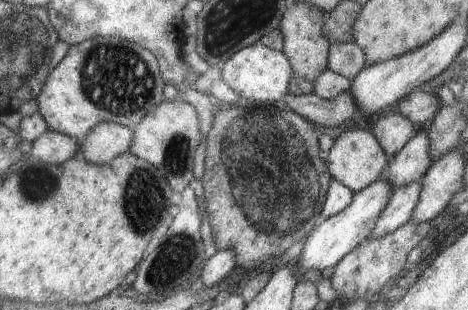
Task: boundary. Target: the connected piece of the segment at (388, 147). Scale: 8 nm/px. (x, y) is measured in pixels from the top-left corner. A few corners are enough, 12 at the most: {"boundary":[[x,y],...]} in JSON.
{"boundary":[[398,112],[369,129],[389,159],[418,131]]}

